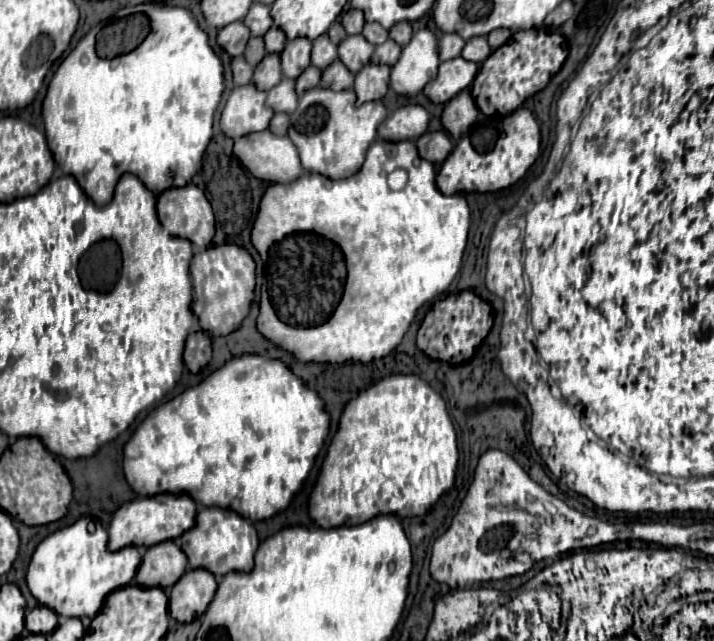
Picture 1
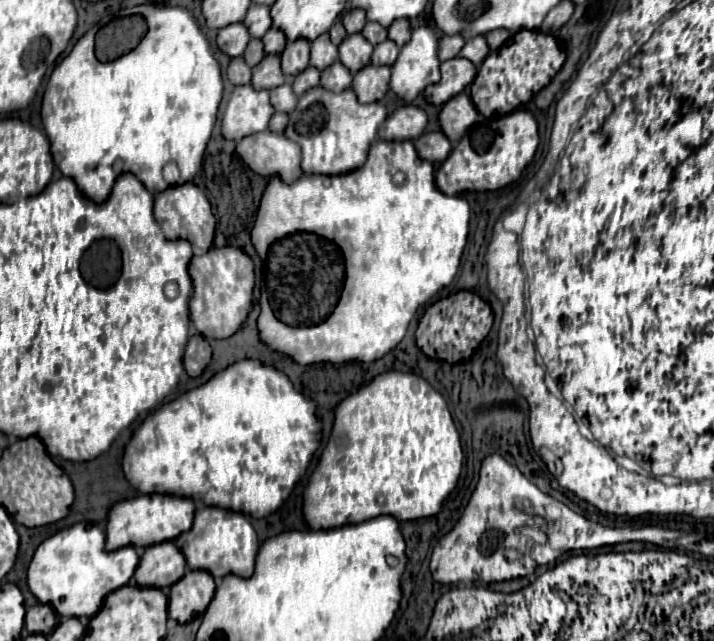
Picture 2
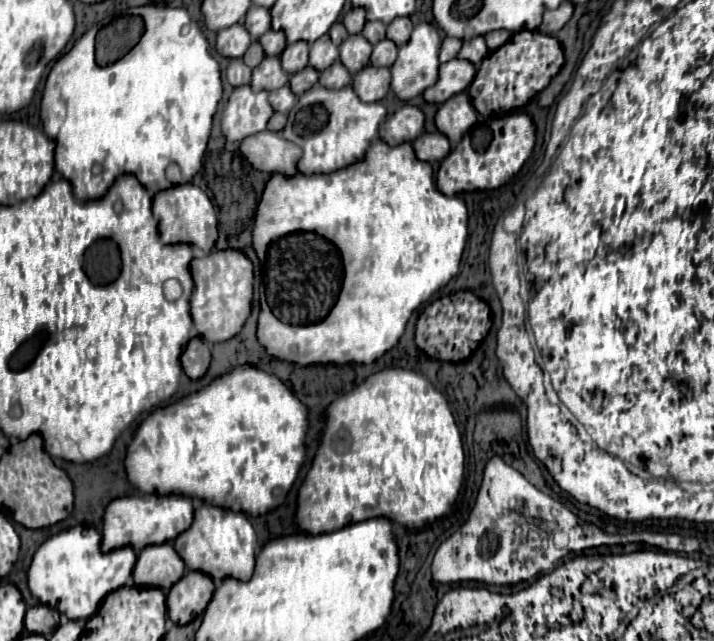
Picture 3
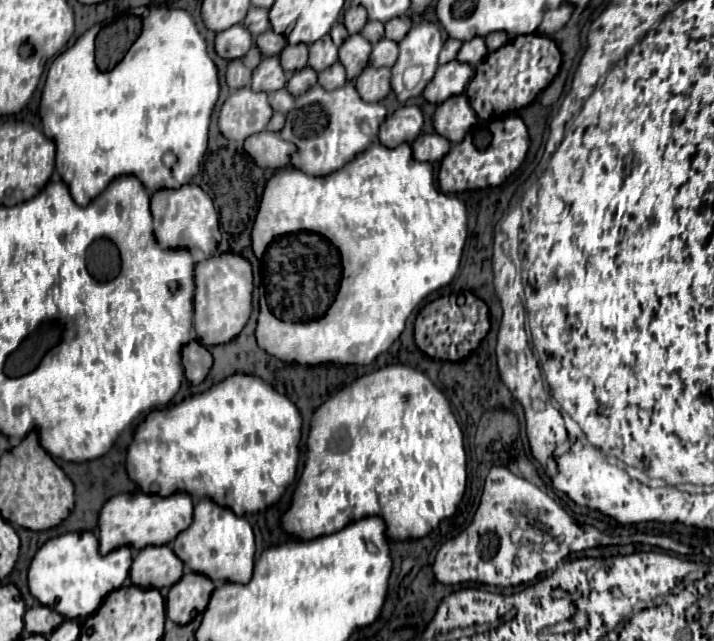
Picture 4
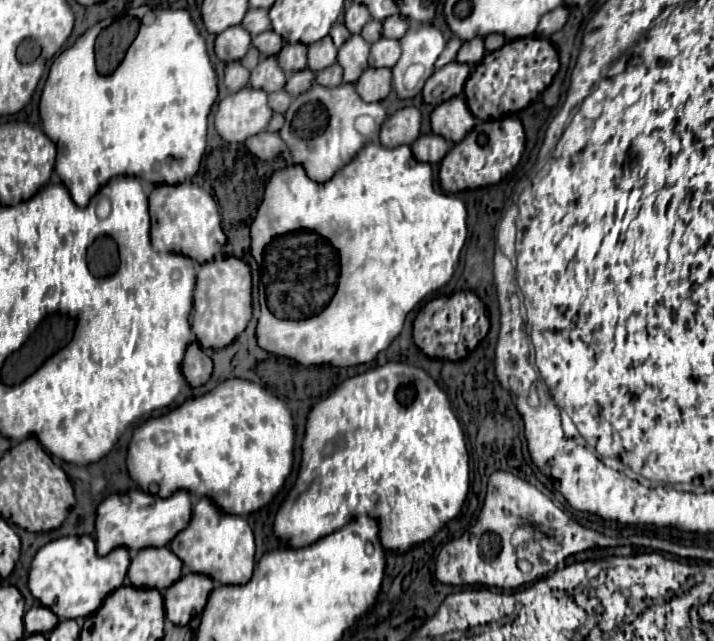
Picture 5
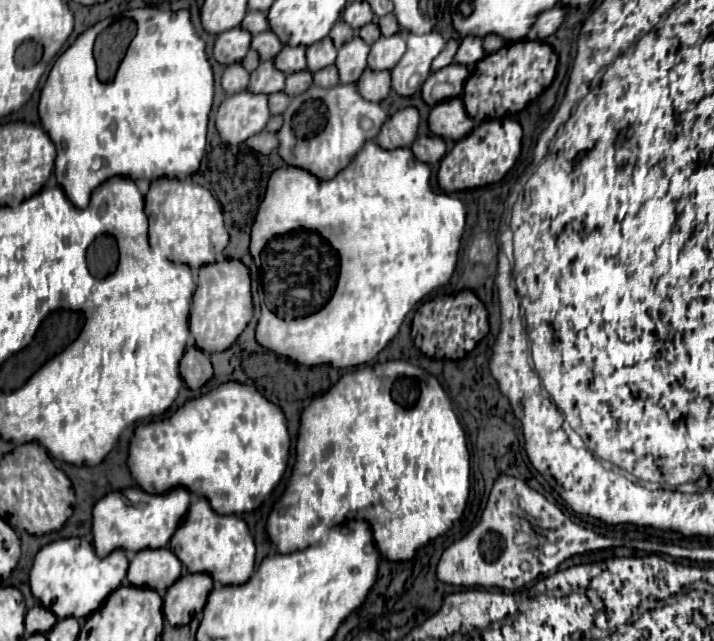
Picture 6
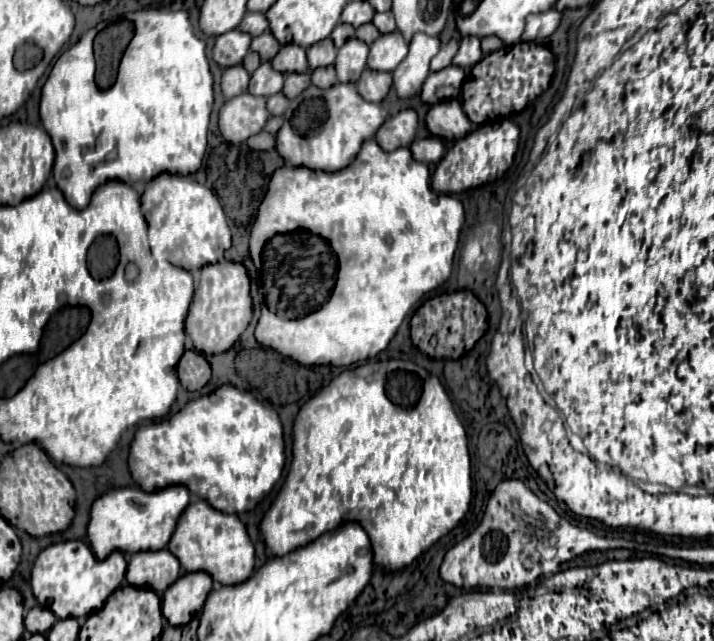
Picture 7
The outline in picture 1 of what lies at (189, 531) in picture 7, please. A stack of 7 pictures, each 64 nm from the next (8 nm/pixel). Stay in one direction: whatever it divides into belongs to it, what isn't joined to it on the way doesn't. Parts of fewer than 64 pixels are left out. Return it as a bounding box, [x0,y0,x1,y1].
[176,508,258,576]

